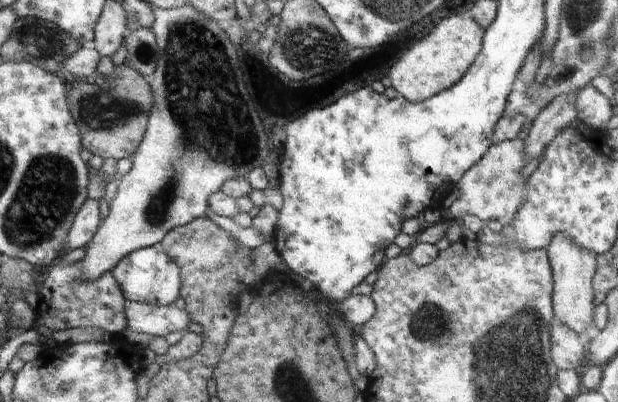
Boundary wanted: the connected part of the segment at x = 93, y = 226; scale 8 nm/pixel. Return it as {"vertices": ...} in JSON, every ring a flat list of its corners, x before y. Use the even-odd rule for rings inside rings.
{"vertices":[[93,199,87,200,74,220,74,226,71,227,66,250,81,248,89,244,99,230,99,222,101,222,99,204]]}

